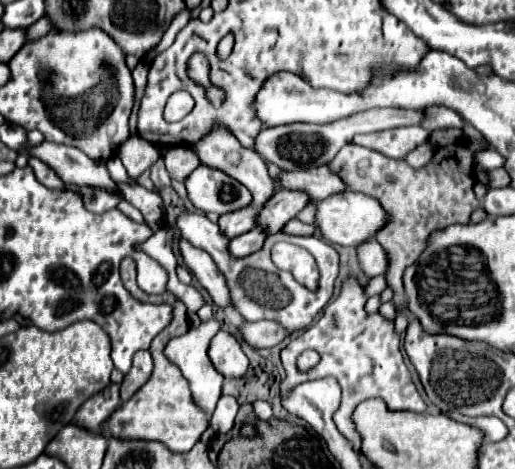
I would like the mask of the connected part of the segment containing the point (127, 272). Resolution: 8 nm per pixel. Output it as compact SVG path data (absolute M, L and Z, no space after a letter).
M130 258L122 260L120 276L122 276L124 288L136 300L146 302L146 304L170 304L172 322L150 344L150 354L154 358L154 372L152 372L150 380L138 392L134 392L134 396L128 402L124 402L120 408L114 410L114 414L102 424L102 436L104 438L122 438L122 440L138 438L138 440L146 440L146 442L162 442L168 450L188 452L200 440L202 432L208 428L208 416L198 406L194 406L190 388L188 388L188 380L182 376L182 372L172 362L166 362L166 358L162 354L162 350L166 348L166 342L188 332L190 326L188 326L188 318L186 318L186 306L168 292L146 294L144 290L140 290L136 284L136 266L134 266L134 260L130 260Z

